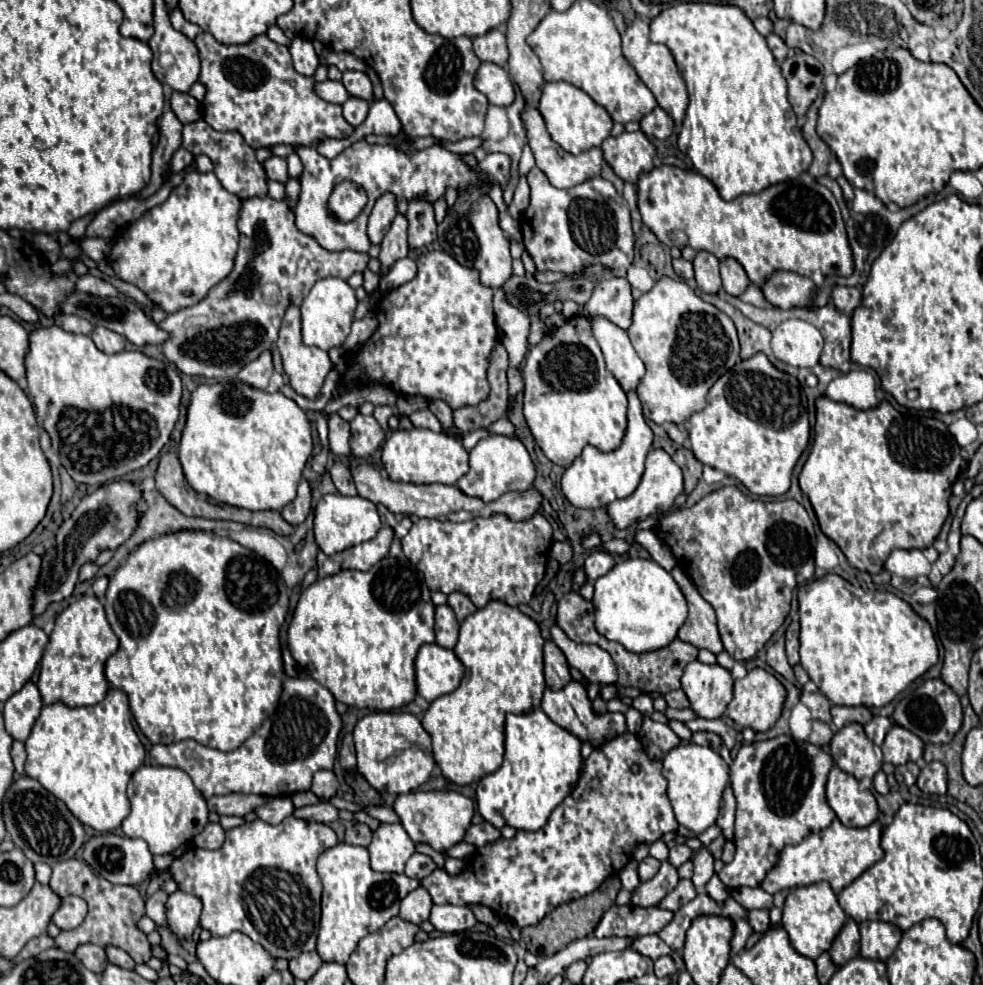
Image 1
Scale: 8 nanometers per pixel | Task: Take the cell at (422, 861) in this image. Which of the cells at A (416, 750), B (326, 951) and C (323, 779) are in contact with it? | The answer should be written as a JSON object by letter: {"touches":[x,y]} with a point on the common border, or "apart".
{"A":"apart","B":{"touches":[410,877]},"C":"apart"}

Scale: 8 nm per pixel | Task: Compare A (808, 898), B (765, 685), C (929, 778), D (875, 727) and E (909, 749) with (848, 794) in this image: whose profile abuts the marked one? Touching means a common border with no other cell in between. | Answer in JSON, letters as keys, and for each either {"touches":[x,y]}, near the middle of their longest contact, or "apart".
{"A":"apart","B":"apart","C":"apart","D":"apart","E":"apart"}

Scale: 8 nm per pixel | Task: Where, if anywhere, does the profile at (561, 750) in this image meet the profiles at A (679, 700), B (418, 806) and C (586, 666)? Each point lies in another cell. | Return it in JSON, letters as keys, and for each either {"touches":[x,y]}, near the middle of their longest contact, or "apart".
{"A":"apart","B":{"touches":[475,806]},"C":"apart"}

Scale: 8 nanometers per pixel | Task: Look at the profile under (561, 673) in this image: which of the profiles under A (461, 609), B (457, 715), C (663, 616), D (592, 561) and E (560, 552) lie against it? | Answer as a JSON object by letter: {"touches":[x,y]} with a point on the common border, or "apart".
{"A":"apart","B":{"touches":[543,664]},"C":"apart","D":"apart","E":"apart"}

